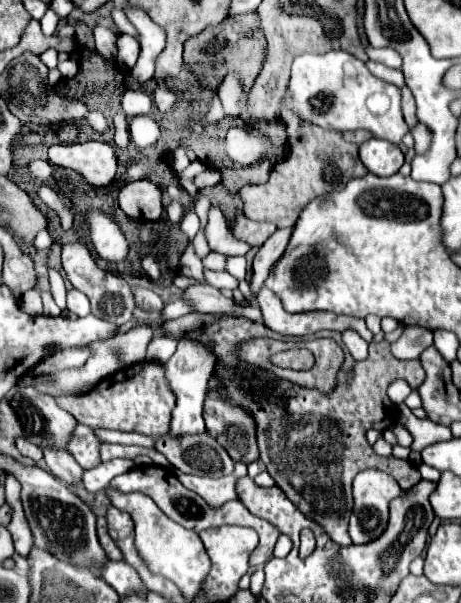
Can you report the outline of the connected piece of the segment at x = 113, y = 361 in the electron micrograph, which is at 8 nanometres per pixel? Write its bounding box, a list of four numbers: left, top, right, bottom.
[37,327,153,395]

